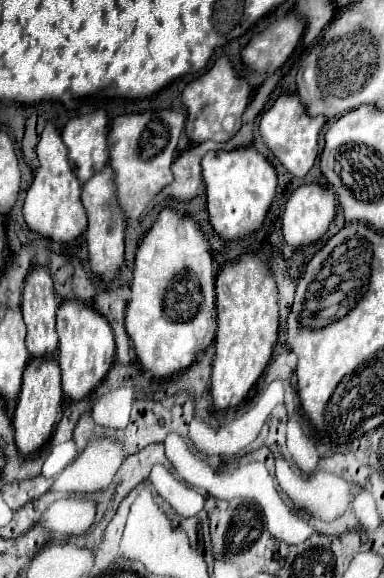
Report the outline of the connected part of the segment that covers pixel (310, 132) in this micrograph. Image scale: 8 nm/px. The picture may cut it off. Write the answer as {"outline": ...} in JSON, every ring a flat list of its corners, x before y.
{"outline":[[288,93,288,95,280,95,272,107,262,115,260,119,260,135,266,143,266,147,278,157,278,161,292,173,298,177,304,177,316,157,318,157,318,135,322,125,326,123,324,115,318,117,310,117,306,111,306,105,298,99,296,93]]}

